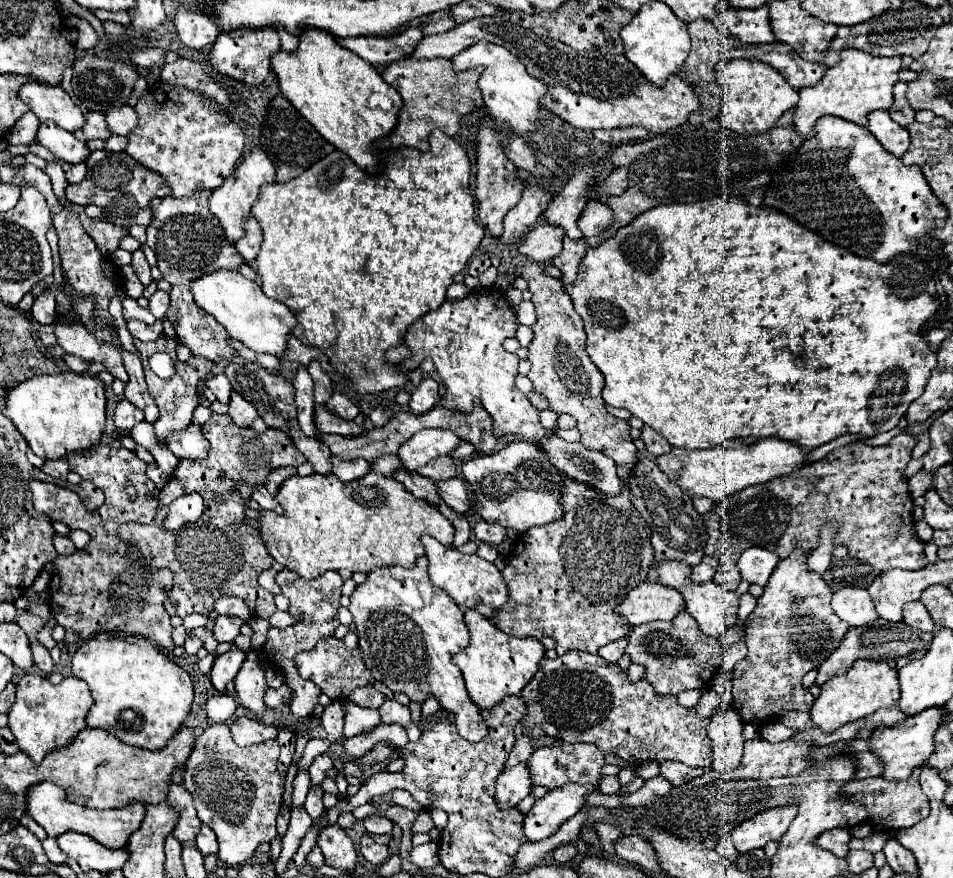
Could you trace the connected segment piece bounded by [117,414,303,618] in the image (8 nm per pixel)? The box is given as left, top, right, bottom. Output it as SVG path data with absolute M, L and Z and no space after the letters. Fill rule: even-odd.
M213 414L203 424L211 448L205 460L181 460L169 482L159 490L159 508L151 524L125 522L119 524L117 534L123 542L135 546L149 566L167 568L173 572L173 588L165 610L169 616L203 614L213 610L213 604L223 596L237 596L245 600L255 618L269 618L275 612L273 592L259 586L257 578L263 570L273 566L273 560L261 542L255 528L243 522L251 490L265 482L265 476L279 466L301 466L303 454L283 430L257 432L253 428L239 428L229 414ZM199 492L205 500L203 518L187 524L177 532L161 530L169 502L175 498Z

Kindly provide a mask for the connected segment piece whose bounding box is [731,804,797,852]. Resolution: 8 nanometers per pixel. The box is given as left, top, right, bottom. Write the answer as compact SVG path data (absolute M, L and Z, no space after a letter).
M789 804L763 810L751 816L731 832L735 848L739 852L749 852L755 848L763 848L771 840L781 840L795 814L797 814L797 804Z

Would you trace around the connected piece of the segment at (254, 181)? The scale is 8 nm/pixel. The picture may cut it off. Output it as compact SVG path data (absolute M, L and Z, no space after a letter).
M255 148L245 156L245 160L241 160L235 174L209 196L209 210L219 218L229 242L237 242L245 236L245 220L251 216L251 206L259 200L259 188L265 182L275 182L275 166L263 150Z

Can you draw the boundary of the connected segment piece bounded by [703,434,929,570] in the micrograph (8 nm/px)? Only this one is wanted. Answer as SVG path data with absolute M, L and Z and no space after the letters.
M899 434L891 438L885 446L869 446L867 442L853 442L843 448L829 452L823 460L811 462L797 470L795 474L775 478L771 482L745 488L731 498L717 502L705 516L703 522L709 532L709 540L705 546L707 554L717 556L719 560L725 558L727 550L739 556L749 546L761 546L767 550L777 552L779 558L787 558L795 546L801 546L805 552L817 548L819 526L823 522L837 522L839 536L835 544L845 544L849 548L849 556L867 562L877 570L887 568L903 568L903 570L921 570L929 562L923 552L923 542L915 534L913 524L913 500L907 490L907 480L903 470L911 460L911 450L915 448L915 438L907 434Z

